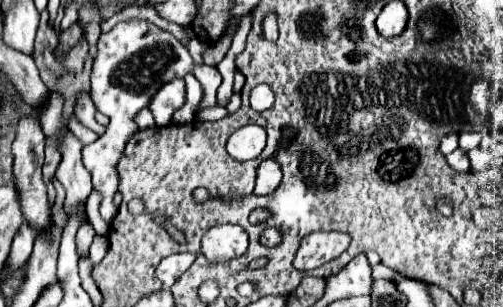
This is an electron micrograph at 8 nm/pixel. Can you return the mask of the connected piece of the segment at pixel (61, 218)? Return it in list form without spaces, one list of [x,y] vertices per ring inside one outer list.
[[[53,177],[52,183],[56,189],[57,195],[54,204],[52,205],[52,213],[55,219],[55,222],[61,227],[63,230],[67,224],[68,215],[62,209],[62,205],[65,199],[65,190],[64,187],[59,183],[56,177]]]

